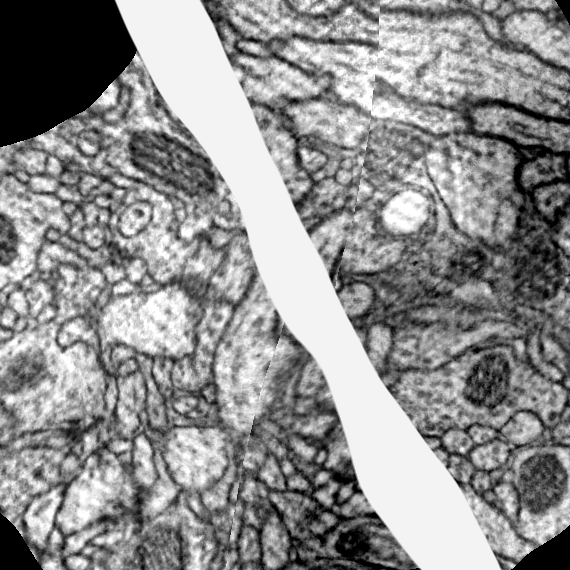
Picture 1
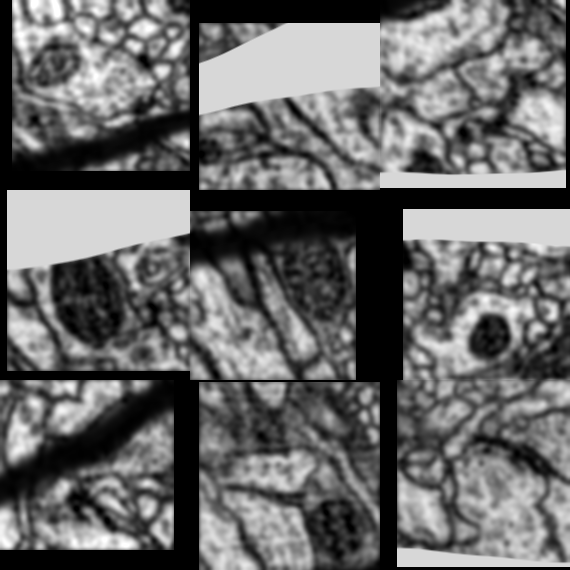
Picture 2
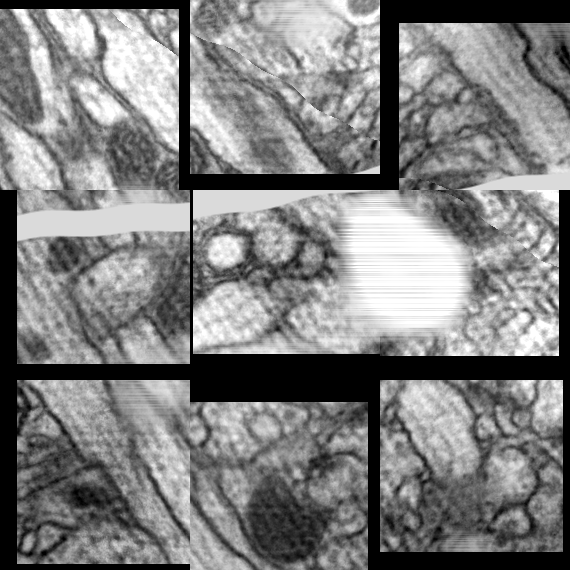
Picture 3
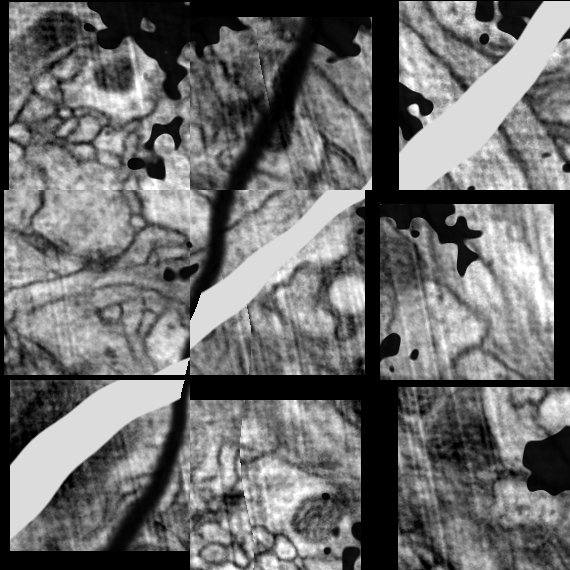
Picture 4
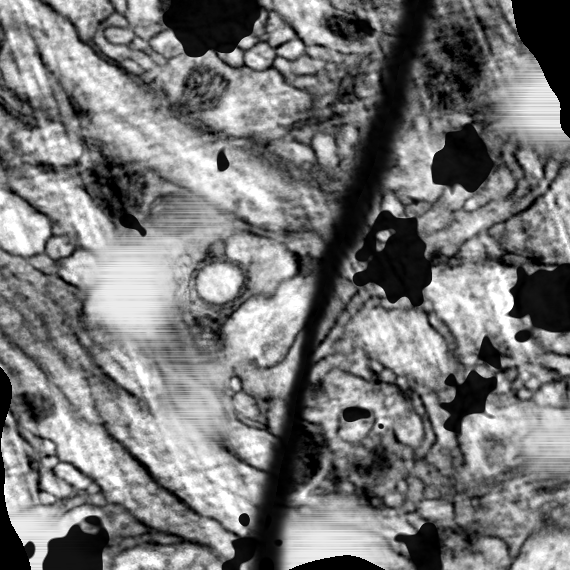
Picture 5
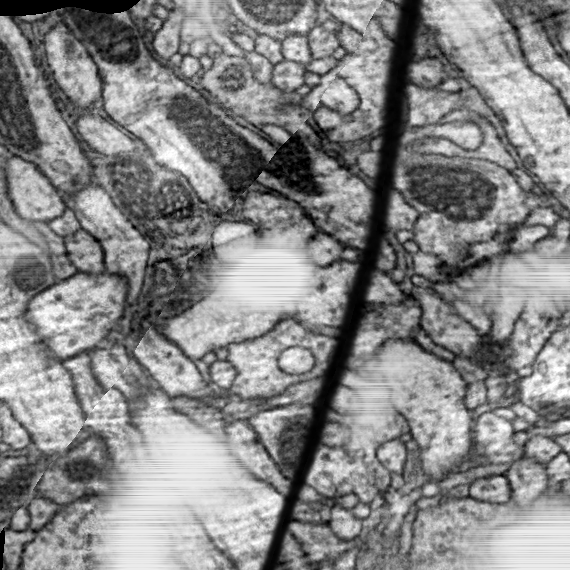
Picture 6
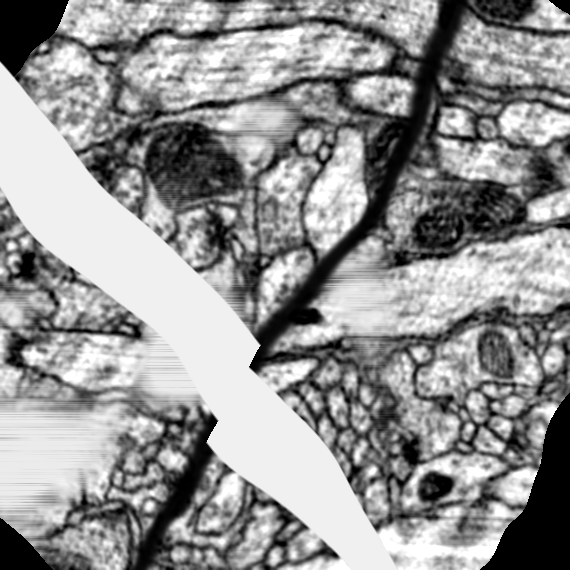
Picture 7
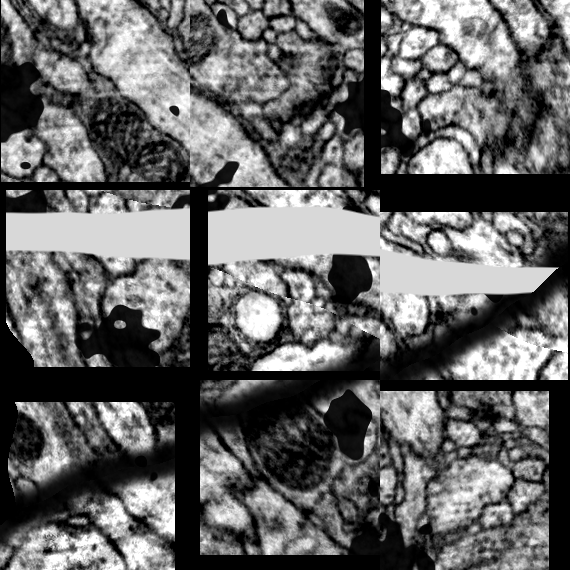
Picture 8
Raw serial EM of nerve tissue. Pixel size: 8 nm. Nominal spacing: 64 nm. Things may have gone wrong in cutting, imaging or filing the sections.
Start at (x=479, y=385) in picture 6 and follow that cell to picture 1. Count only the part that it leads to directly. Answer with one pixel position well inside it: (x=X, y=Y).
(x=38, y=296)

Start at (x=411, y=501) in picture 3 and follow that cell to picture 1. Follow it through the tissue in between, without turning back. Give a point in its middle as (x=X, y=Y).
(x=93, y=236)

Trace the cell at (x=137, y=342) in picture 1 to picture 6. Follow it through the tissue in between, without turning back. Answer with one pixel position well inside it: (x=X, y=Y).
(x=427, y=390)

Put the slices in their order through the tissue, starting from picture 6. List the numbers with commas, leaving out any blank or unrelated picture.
6, 3, 7, 8, 5, 4, 2, 1

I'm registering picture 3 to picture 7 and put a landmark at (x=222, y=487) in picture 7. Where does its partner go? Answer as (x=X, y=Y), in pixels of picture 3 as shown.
(x=435, y=173)

